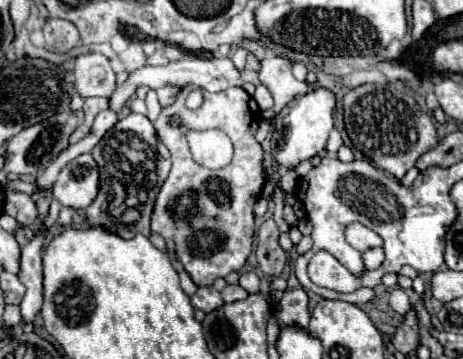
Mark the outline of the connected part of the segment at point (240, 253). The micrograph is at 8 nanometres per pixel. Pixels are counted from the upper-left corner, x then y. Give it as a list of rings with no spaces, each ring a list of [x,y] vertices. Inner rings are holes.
[[[185,86],[175,104],[161,110],[155,120],[155,130],[171,152],[173,168],[157,196],[151,230],[163,238],[175,240],[179,260],[197,286],[211,286],[217,278],[225,278],[229,272],[239,272],[251,254],[255,230],[253,204],[259,200],[265,182],[261,172],[263,148],[255,140],[261,114],[257,102],[243,88],[229,88],[217,94],[205,92],[203,104],[197,110],[189,110],[185,100],[193,90],[193,86]],[[173,116],[181,120],[179,126],[171,124]],[[209,128],[223,130],[233,142],[235,154],[227,168],[207,170],[191,158],[185,132]]]

